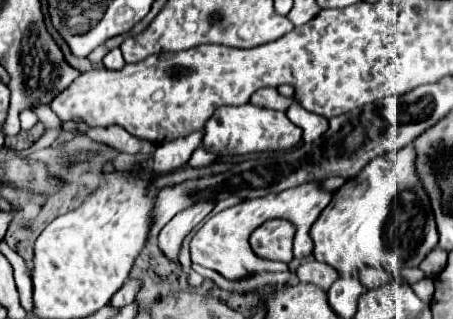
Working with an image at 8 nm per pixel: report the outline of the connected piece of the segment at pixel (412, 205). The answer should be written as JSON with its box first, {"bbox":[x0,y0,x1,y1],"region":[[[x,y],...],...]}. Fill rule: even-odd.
{"bbox":[311,144,437,276],"region":[[[411,144],[401,148],[399,152],[379,156],[377,160],[371,160],[367,168],[353,180],[347,180],[335,194],[331,204],[323,210],[323,216],[315,222],[315,228],[311,228],[311,238],[315,242],[313,256],[315,260],[329,264],[343,276],[355,276],[361,266],[369,268],[385,268],[389,256],[397,256],[401,266],[407,268],[417,268],[425,256],[437,246],[437,228],[435,228],[435,218],[433,210],[429,204],[429,198],[415,176],[413,168],[413,148]]]}

